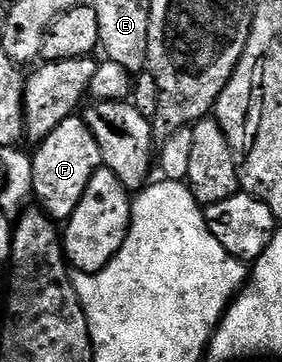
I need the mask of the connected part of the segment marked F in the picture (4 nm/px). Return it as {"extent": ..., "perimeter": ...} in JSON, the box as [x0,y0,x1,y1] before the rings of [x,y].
{"extent":[29,117,103,220],"perimeter":[[[69,117],[58,128],[37,143],[34,163],[29,163],[34,185],[33,197],[37,205],[55,220],[65,220],[76,212],[76,204],[80,204],[80,196],[84,196],[84,188],[88,188],[88,180],[96,171],[103,169],[100,156],[100,144],[96,136],[88,128],[85,117]]]}

